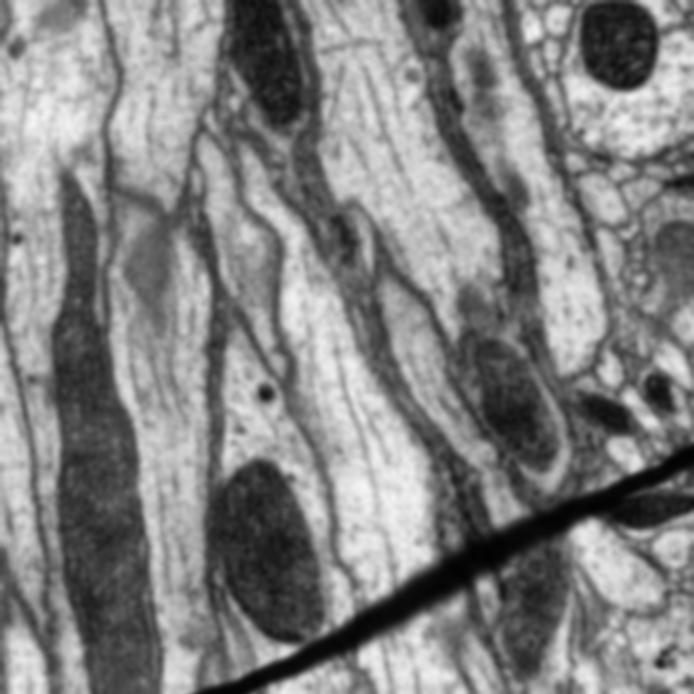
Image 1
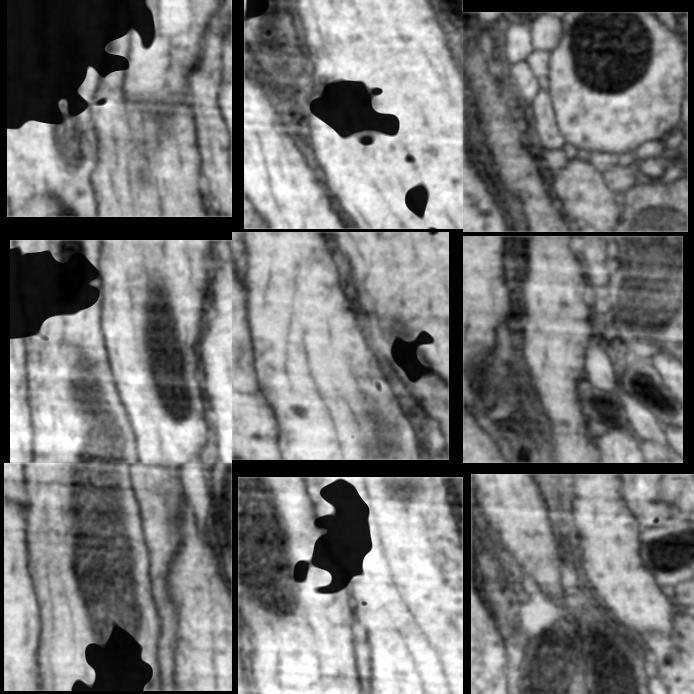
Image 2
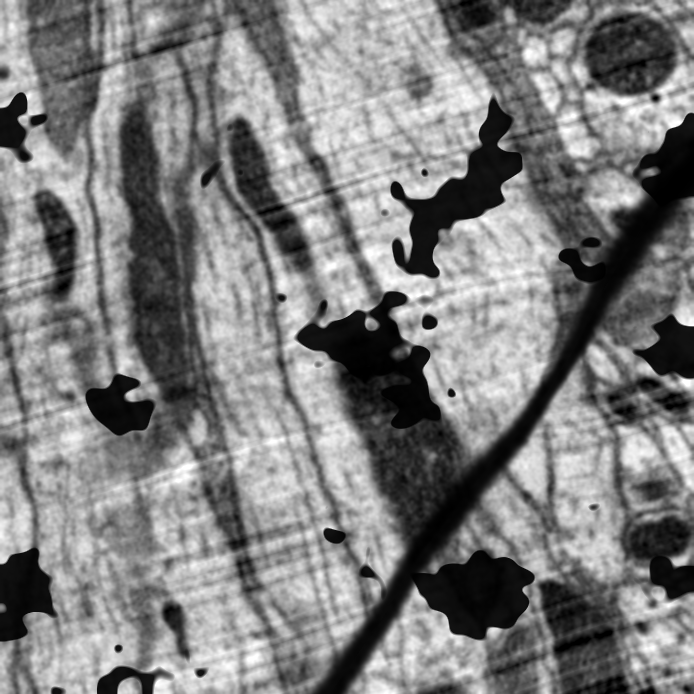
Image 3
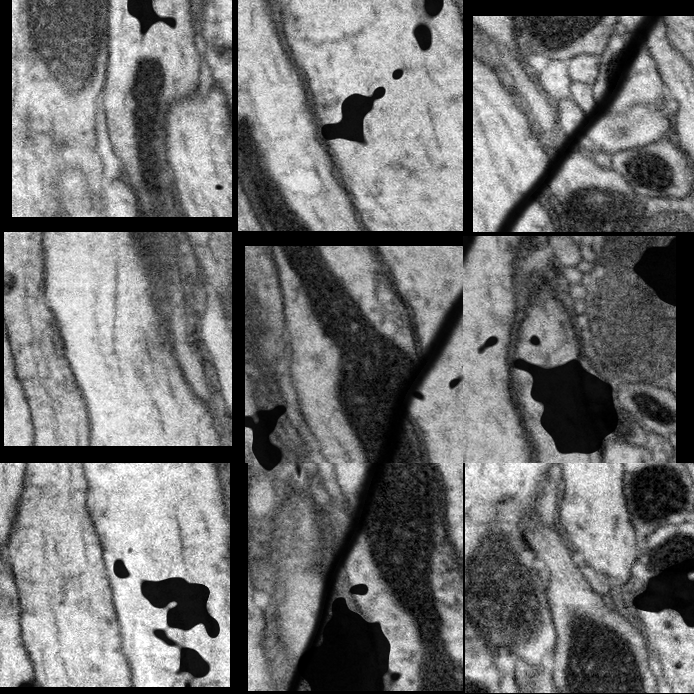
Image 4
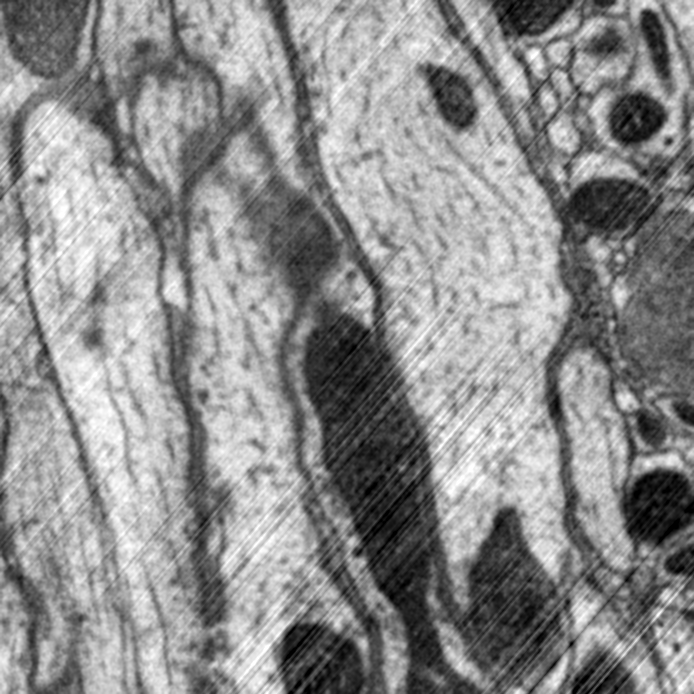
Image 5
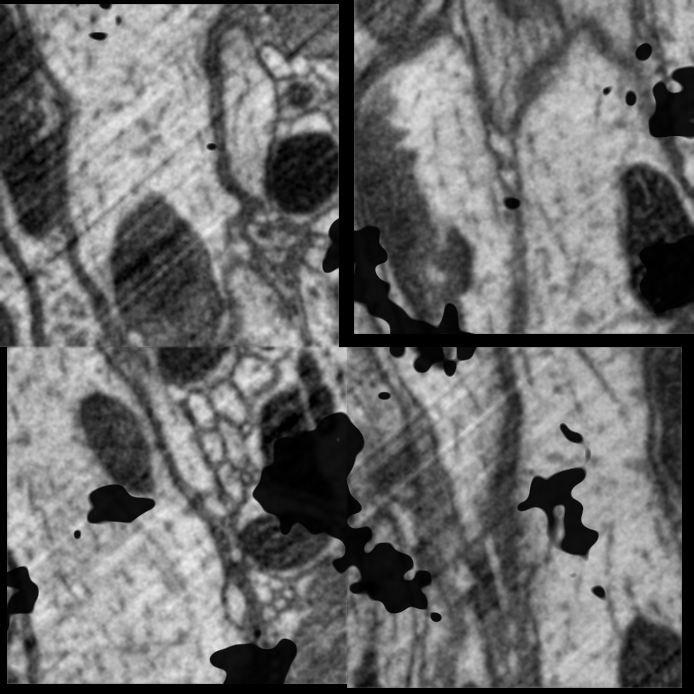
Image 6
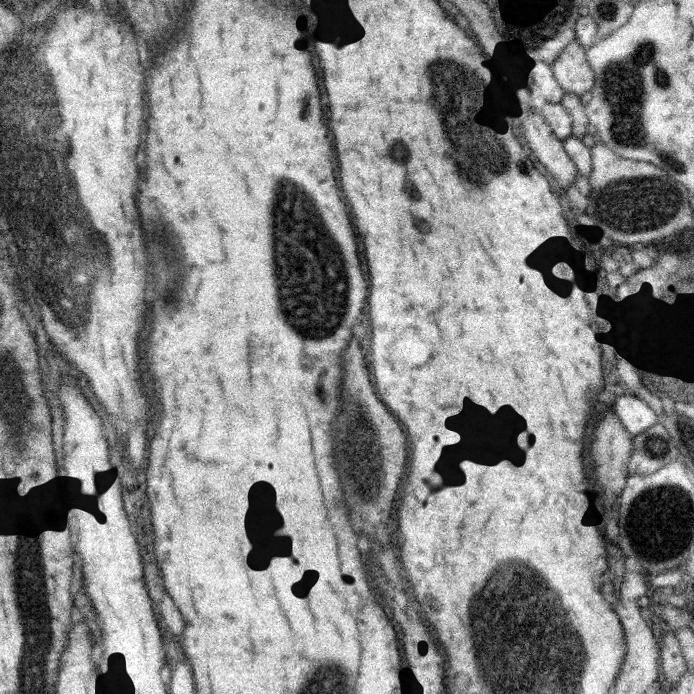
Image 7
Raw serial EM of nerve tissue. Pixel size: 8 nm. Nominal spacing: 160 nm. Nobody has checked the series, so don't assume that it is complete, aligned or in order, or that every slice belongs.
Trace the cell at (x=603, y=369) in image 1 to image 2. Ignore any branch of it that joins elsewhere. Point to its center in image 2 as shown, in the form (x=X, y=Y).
(x=600, y=373)

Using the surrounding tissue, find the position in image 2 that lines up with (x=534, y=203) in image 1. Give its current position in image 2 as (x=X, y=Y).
(x=521, y=200)

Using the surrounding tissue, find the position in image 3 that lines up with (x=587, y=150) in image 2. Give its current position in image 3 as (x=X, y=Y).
(x=620, y=158)

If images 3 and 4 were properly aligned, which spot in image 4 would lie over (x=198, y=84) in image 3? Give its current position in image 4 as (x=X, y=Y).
(x=208, y=67)

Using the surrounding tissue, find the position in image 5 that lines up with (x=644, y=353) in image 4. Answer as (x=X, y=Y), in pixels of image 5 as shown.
(x=669, y=352)

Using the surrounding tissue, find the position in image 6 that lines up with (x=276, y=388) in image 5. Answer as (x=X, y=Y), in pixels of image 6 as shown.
(x=611, y=381)

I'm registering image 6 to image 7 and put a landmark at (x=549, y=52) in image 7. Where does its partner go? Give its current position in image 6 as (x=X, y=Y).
(x=208, y=389)

